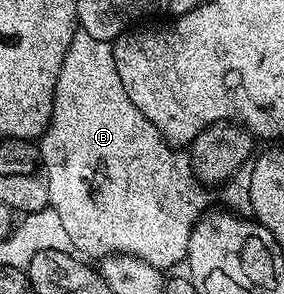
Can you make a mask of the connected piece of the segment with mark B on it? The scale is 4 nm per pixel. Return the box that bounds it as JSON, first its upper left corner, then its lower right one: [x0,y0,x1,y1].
[38,30,210,272]

